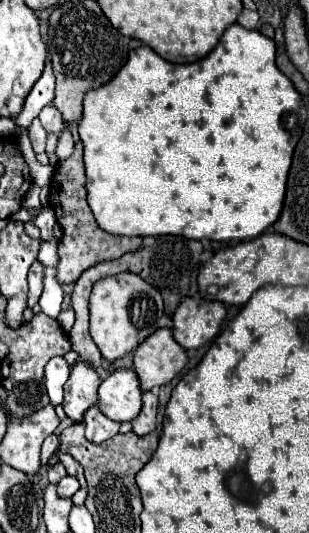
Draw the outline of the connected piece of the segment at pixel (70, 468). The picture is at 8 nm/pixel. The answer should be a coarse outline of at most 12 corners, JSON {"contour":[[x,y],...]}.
{"contour":[[60,452],[60,462],[66,472],[84,486],[82,466],[66,452]]}

